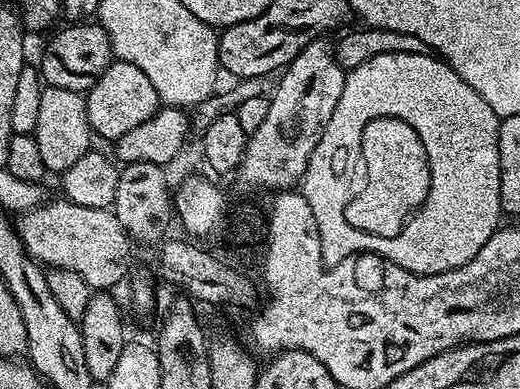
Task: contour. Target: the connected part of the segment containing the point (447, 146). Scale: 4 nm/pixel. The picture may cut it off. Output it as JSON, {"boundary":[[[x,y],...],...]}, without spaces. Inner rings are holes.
{"boundary":[[[428,51],[419,53],[385,53],[373,57],[362,65],[355,66],[354,69],[346,71],[345,81],[343,82],[343,94],[339,94],[339,103],[335,106],[335,114],[331,114],[331,118],[327,122],[327,126],[323,126],[323,134],[319,138],[319,142],[315,146],[315,150],[311,154],[311,162],[307,162],[307,170],[299,181],[300,191],[307,198],[307,203],[311,206],[311,211],[315,214],[315,226],[319,226],[319,242],[321,243],[321,257],[325,265],[338,264],[339,261],[345,260],[349,256],[356,256],[363,252],[373,252],[376,256],[381,256],[384,260],[395,262],[399,266],[403,266],[403,270],[411,270],[417,276],[426,276],[427,274],[439,274],[446,272],[452,268],[463,266],[467,262],[471,262],[471,258],[475,258],[475,254],[479,254],[479,250],[483,250],[483,245],[487,243],[487,238],[491,238],[491,234],[497,231],[502,223],[503,213],[501,210],[501,199],[499,198],[499,130],[497,129],[499,117],[495,114],[495,110],[491,110],[491,106],[487,106],[487,102],[483,102],[483,98],[479,98],[479,94],[475,94],[475,90],[471,90],[471,86],[467,86],[467,82],[463,82],[463,78],[459,78],[459,74],[455,74],[455,70],[446,64],[444,60],[436,55],[430,54]],[[399,60],[405,60],[405,90],[399,90]],[[380,116],[393,116],[395,119],[402,119],[403,122],[409,123],[423,142],[423,148],[426,151],[427,162],[430,164],[430,192],[426,196],[426,200],[422,202],[420,208],[406,221],[405,228],[394,237],[383,238],[370,236],[363,230],[357,230],[351,223],[347,222],[344,217],[344,210],[347,201],[347,193],[349,188],[349,163],[356,161],[359,156],[360,138],[363,134],[364,127],[367,126],[372,119]]]}

